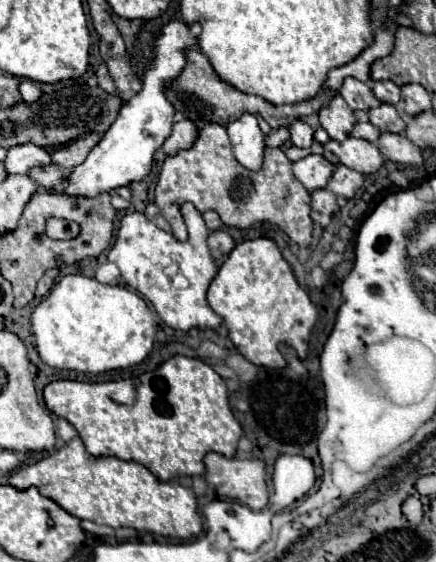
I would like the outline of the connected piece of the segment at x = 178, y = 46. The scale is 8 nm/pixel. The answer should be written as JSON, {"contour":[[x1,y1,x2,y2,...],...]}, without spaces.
{"contour":[[172,18,154,38,154,50,152,50,152,62,142,74,142,88,136,96,132,96,124,106,120,108,114,124,108,128,108,132,102,136,102,140,92,148,88,158,70,170,66,180,50,188,48,192,66,194,72,198,80,196,100,196,100,192,110,192,118,186,126,186,134,180,142,180,154,160,154,152,164,144,164,140,170,136,170,128,174,122,174,108,164,92,176,76,180,76,180,68,184,68,184,52,188,52,190,46,198,44,200,36,200,22,184,22,180,18]]}

